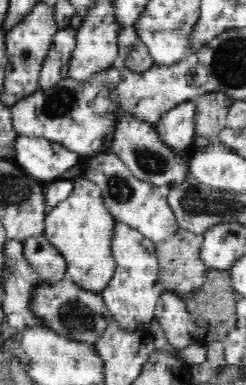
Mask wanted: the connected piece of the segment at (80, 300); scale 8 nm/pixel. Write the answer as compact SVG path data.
M68 275L57 283L42 282L31 295L31 311L43 320L43 324L57 334L77 342L92 344L112 320L102 293L76 286Z

